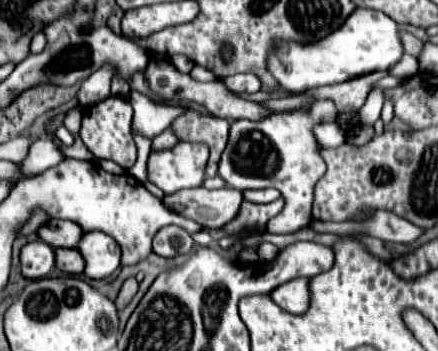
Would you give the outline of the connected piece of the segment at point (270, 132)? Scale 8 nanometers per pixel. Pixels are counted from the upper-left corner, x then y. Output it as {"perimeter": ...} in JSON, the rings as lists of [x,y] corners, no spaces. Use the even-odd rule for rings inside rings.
{"perimeter":[[[318,101],[312,103],[310,111],[282,111],[260,123],[236,121],[230,125],[230,139],[218,163],[218,175],[228,187],[238,191],[274,187],[282,193],[284,207],[268,222],[268,233],[286,235],[310,225],[312,191],[316,181],[326,171],[326,165],[318,155],[318,143],[312,135],[312,127],[318,121],[336,121],[336,117],[338,111],[332,101]]]}

